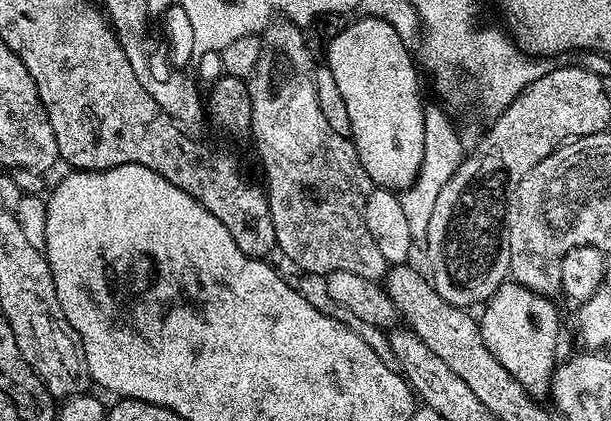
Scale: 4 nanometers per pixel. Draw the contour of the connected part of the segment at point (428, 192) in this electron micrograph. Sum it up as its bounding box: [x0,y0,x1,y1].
[400,104,463,242]

